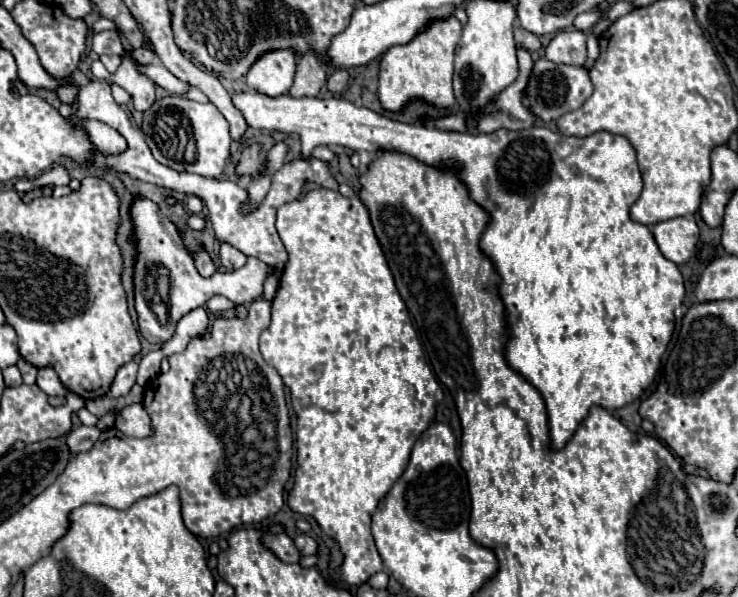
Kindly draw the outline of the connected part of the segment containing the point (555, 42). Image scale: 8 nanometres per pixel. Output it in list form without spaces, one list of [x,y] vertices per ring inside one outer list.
[[[578,29],[560,31],[544,49],[544,57],[552,63],[584,65],[586,61],[586,35]]]

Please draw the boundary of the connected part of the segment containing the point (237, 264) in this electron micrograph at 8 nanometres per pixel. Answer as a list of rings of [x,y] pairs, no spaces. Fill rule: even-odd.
[[[222,243],[222,247],[220,247],[220,261],[222,261],[222,265],[228,271],[232,271],[232,269],[240,269],[246,263],[246,255],[236,251],[232,245]]]

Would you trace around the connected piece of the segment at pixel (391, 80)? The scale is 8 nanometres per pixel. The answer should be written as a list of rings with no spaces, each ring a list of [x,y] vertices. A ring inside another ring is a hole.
[[[456,17],[446,19],[444,23],[432,23],[428,31],[416,35],[406,45],[390,47],[380,61],[380,87],[378,99],[386,111],[400,113],[410,99],[422,99],[438,109],[450,109],[454,105],[452,93],[452,63],[454,51],[460,41],[462,25]]]

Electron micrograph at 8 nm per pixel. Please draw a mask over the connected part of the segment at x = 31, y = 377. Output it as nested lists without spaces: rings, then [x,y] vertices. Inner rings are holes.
[[[20,358],[17,362],[17,367],[23,375],[23,382],[27,385],[33,385],[36,383],[38,369],[32,364],[30,365],[24,358]]]

